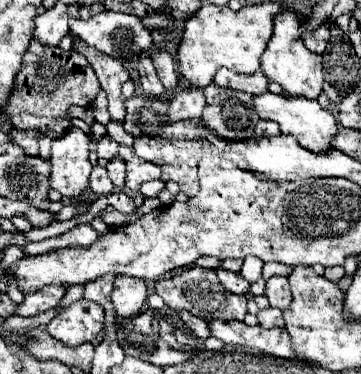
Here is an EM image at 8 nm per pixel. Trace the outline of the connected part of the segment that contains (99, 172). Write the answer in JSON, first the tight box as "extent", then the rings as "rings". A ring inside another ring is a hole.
{"extent":[90,166,114,196],"rings":[[[96,166],[90,174],[90,190],[96,194],[96,196],[106,196],[110,192],[114,192],[114,184],[110,182],[108,174],[106,174],[106,168],[102,166]]]}

